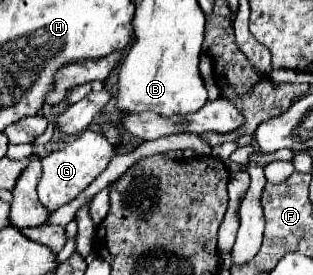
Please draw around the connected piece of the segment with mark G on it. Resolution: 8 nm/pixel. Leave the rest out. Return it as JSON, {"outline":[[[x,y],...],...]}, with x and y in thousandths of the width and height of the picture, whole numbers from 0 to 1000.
{"outline":[[[275,473],[249,487],[243,509],[204,524],[192,545],[173,545],[166,560],[141,567],[134,575],[134,647],[115,684],[128,742],[147,749],[147,764],[173,771],[192,749],[217,742],[224,727],[236,727],[294,655],[307,655],[307,640],[319,640],[319,625],[332,625],[332,611],[345,604],[364,560],[371,560],[371,538],[319,480]]]}

